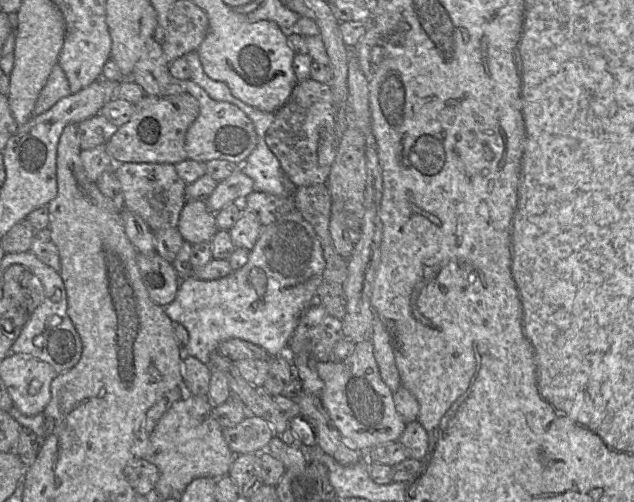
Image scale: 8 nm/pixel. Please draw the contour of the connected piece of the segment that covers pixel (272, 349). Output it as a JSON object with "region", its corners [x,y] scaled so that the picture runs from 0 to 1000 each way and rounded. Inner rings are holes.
{"region":[[[462,418],[435,442],[416,450],[388,526],[361,548],[339,558],[317,558],[308,550],[287,556],[278,590],[259,612],[263,629],[287,645],[297,659],[298,675],[289,705],[309,711],[330,727],[331,709],[344,701],[344,689],[360,675],[379,675],[416,695],[426,711],[454,701],[457,675],[484,612],[500,596],[513,518],[505,478],[489,444],[478,436],[470,418]]]}

